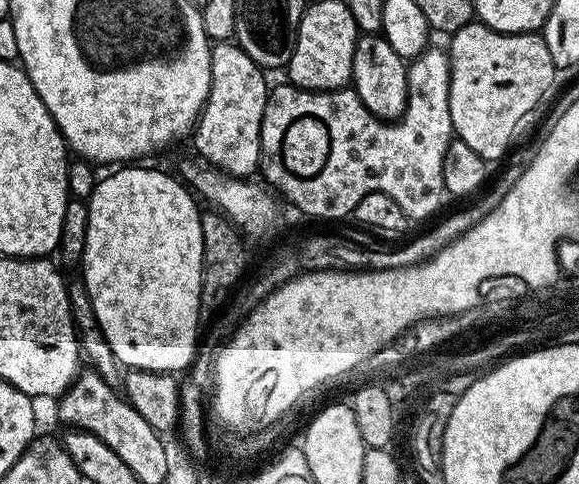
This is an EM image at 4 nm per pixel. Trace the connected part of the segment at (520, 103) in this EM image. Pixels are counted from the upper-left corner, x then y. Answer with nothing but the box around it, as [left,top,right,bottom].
[449,20,557,164]

